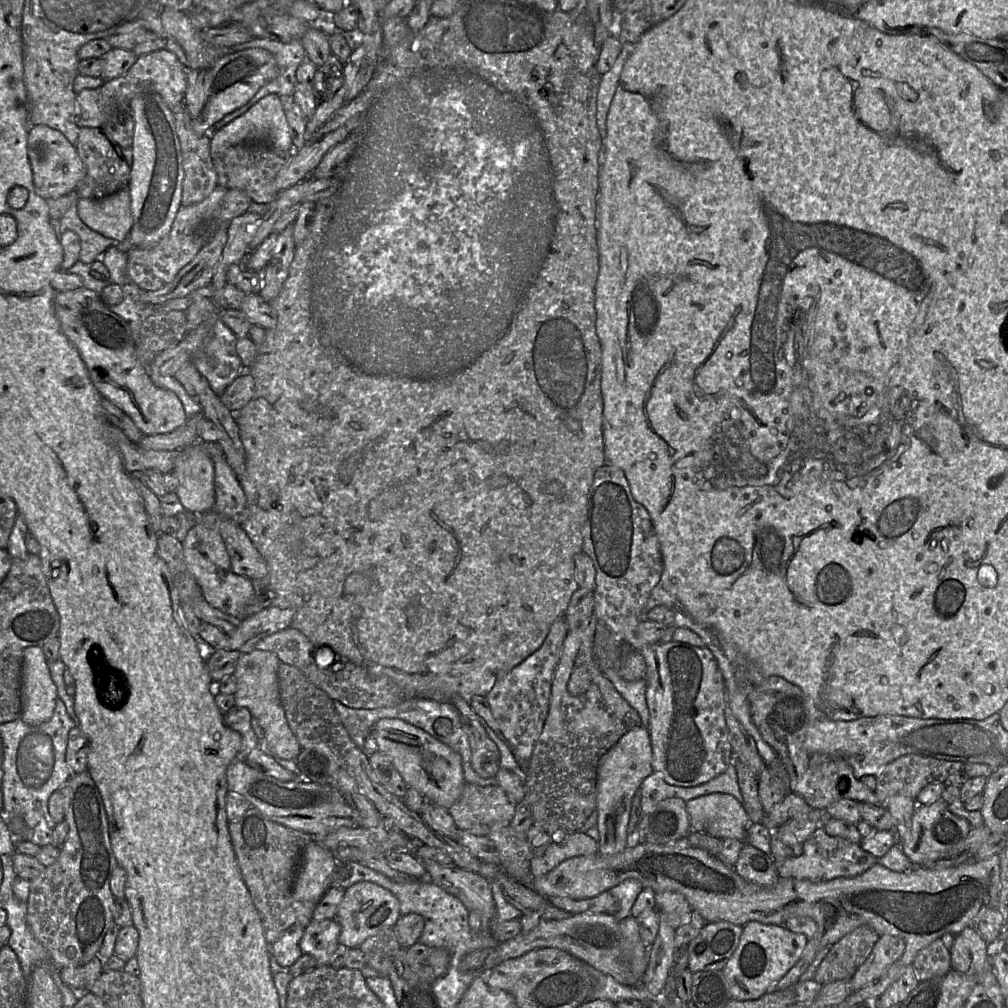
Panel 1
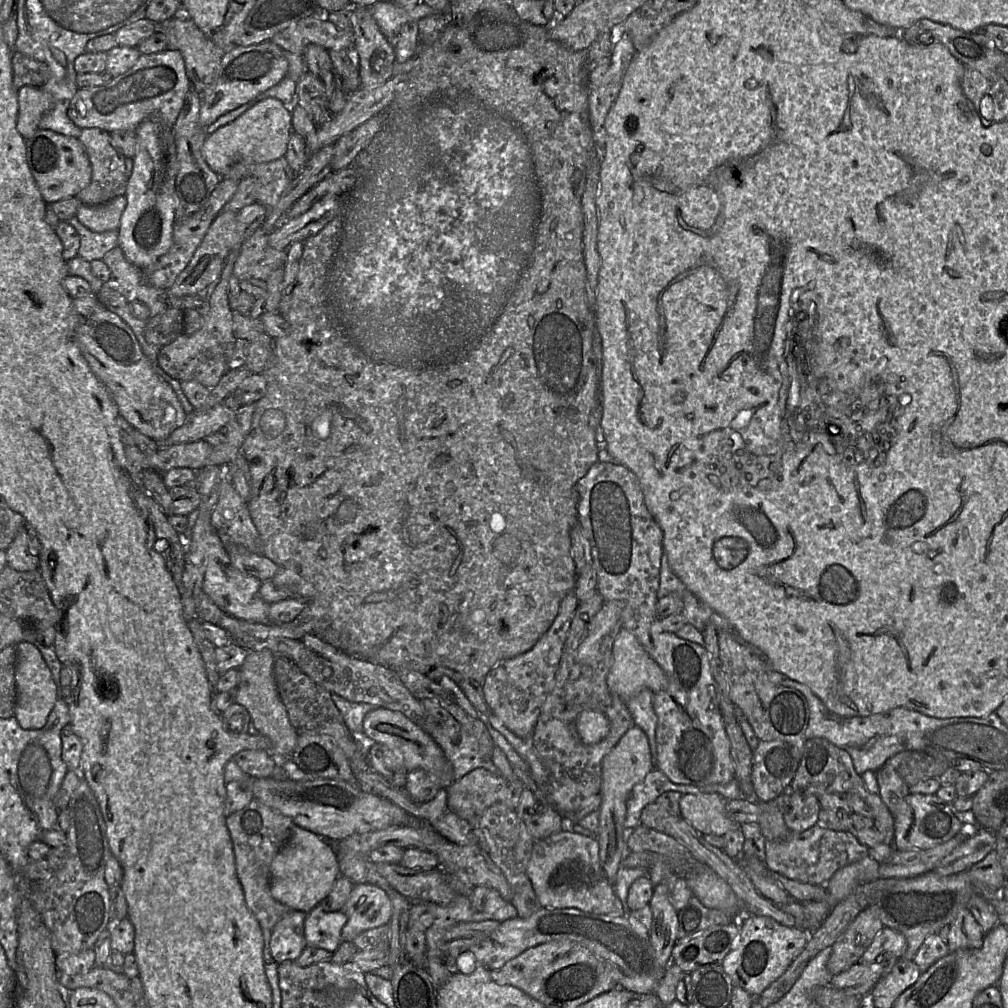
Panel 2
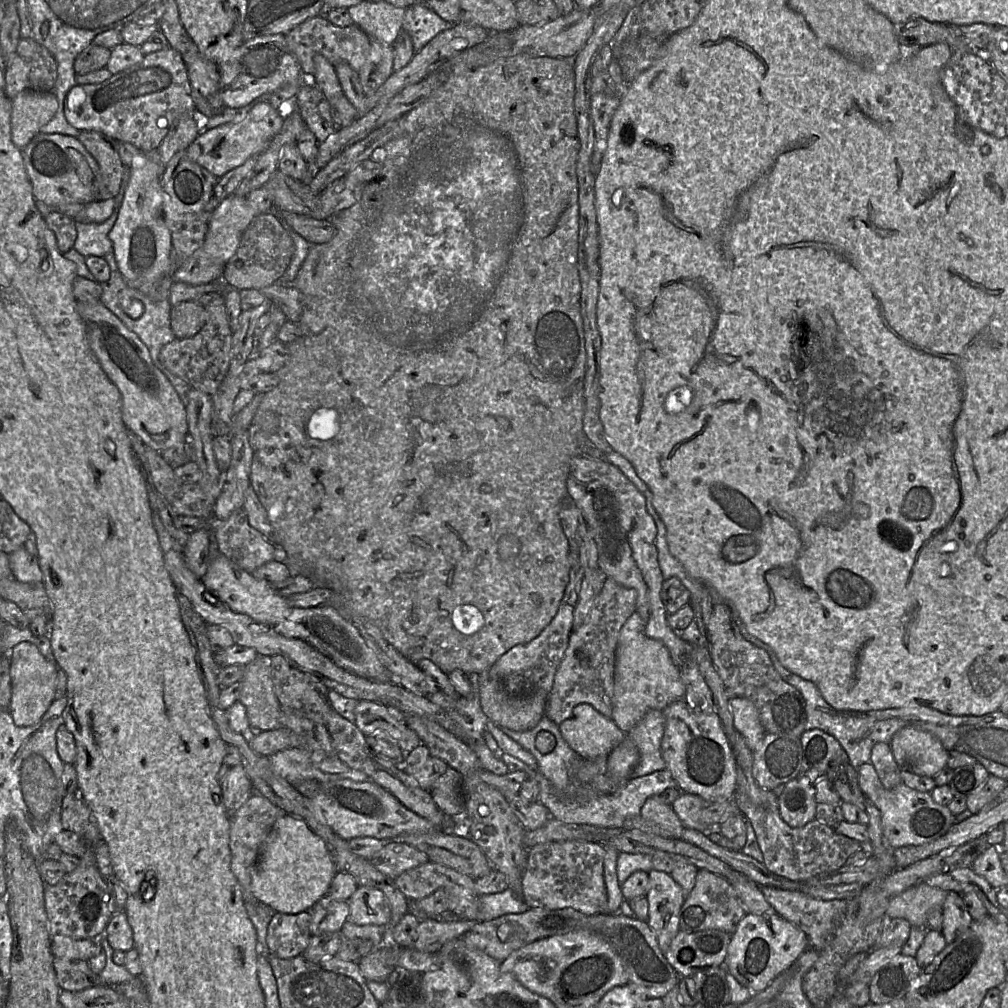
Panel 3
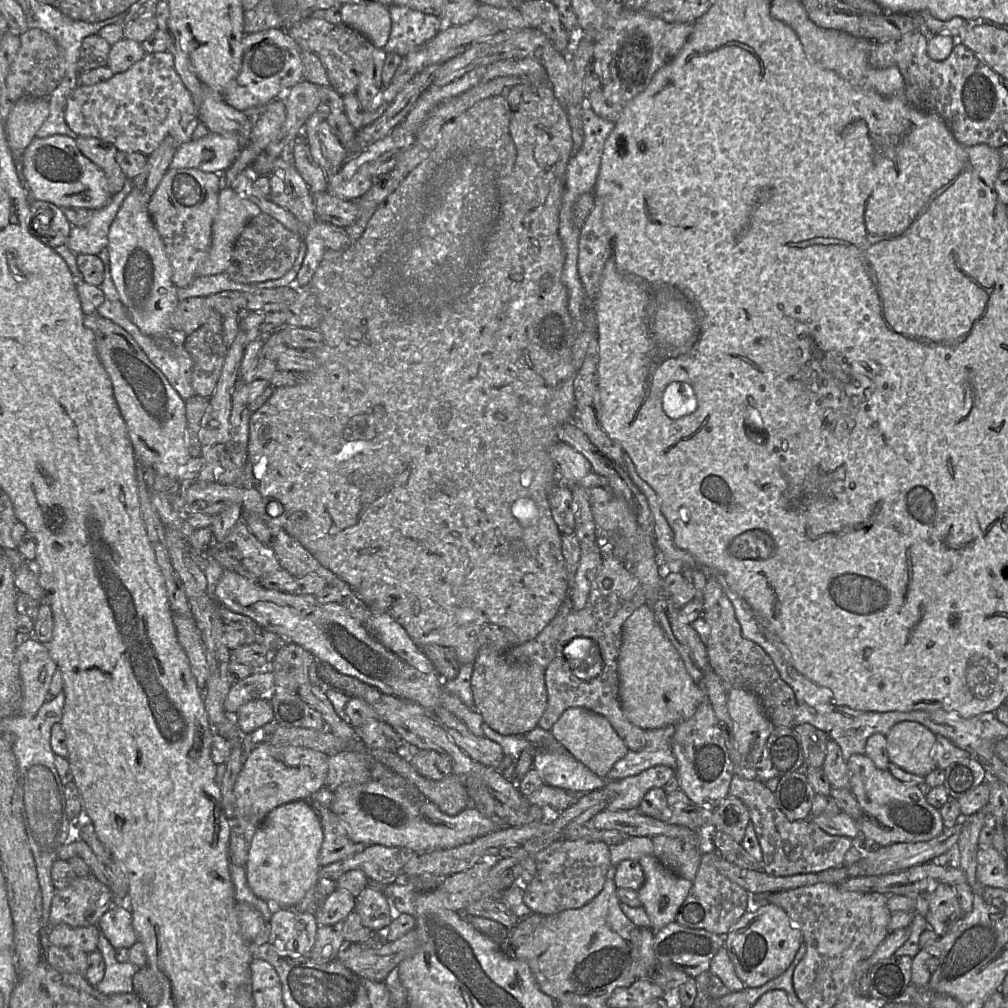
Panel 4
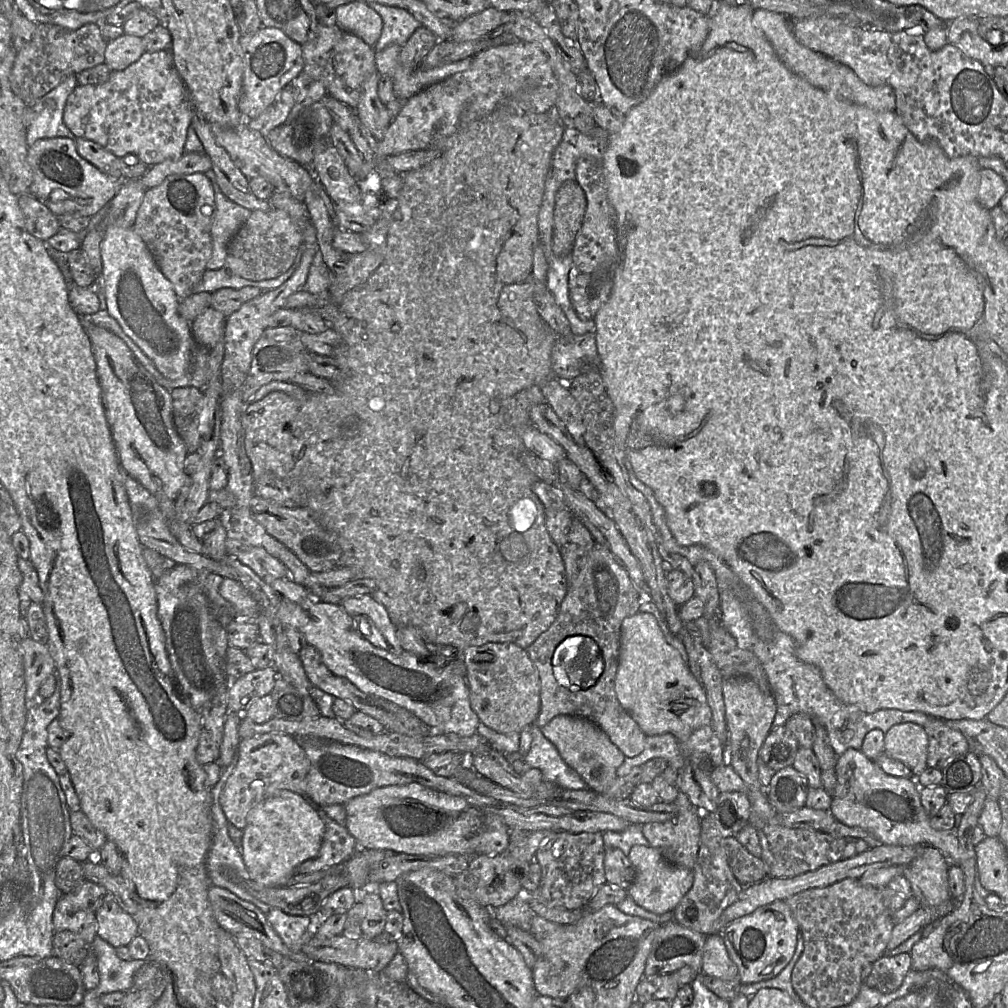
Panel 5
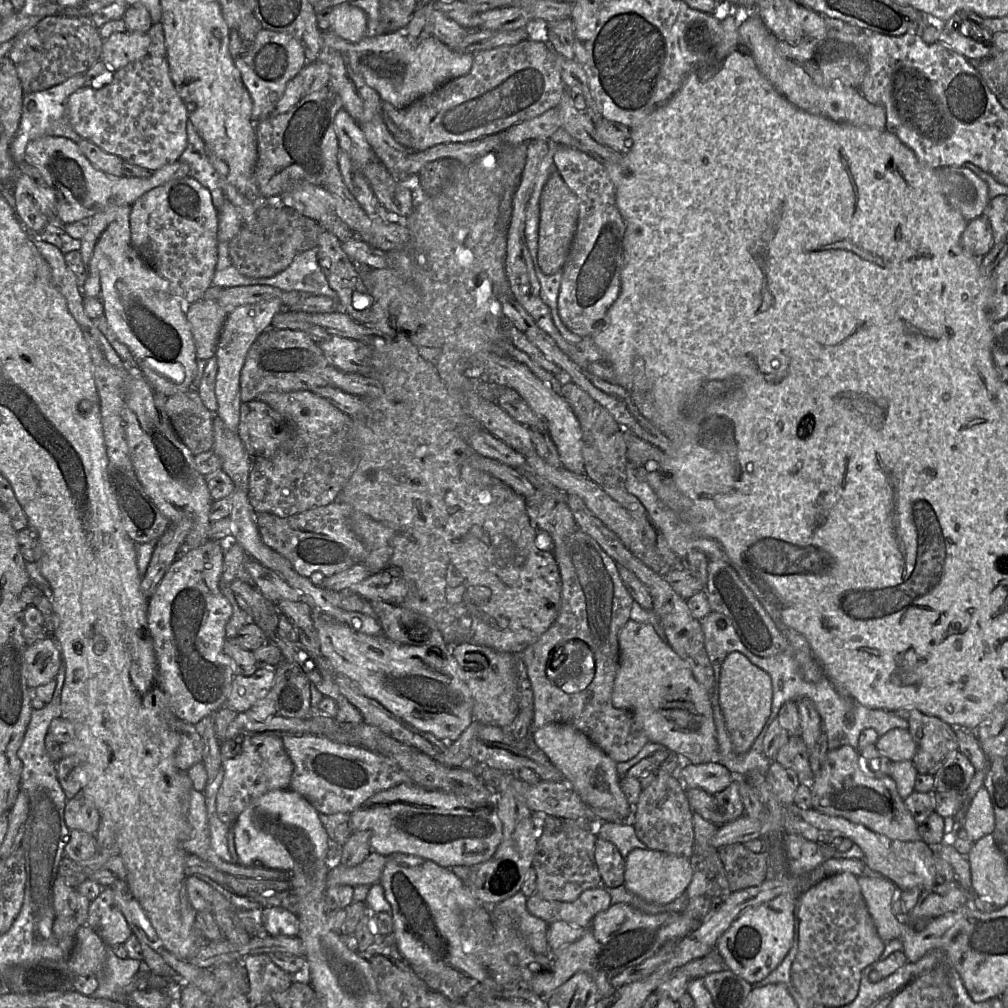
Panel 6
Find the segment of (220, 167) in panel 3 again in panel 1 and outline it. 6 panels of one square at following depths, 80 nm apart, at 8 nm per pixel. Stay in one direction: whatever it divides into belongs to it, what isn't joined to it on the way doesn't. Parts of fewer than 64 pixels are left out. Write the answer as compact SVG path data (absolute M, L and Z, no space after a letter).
M278 95L263 97L244 114L213 131L210 136L210 154L215 159L231 146L250 143L262 143L277 152L287 152L292 148L291 130Z

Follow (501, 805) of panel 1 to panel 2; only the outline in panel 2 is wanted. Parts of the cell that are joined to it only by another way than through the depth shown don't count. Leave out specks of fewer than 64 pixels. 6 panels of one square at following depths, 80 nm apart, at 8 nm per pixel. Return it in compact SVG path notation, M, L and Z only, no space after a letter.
M479 768L447 787L447 809L473 826L483 812L496 803L503 803L508 808L516 810L524 788L520 780L509 781L501 775L494 775L486 769Z

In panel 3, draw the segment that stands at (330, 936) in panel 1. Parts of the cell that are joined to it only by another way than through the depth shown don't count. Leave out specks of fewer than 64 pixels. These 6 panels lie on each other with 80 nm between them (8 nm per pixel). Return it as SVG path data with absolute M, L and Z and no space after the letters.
M328 895L321 898L310 910L309 930L312 936L340 932L349 917L347 901L337 901Z

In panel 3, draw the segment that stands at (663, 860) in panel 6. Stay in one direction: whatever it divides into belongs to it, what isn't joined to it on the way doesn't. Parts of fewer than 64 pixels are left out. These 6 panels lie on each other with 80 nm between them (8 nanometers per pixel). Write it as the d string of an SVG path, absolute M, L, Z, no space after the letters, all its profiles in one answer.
M650 870L648 924L654 931L658 946L664 954L679 931L679 912L686 897L676 881L663 871Z

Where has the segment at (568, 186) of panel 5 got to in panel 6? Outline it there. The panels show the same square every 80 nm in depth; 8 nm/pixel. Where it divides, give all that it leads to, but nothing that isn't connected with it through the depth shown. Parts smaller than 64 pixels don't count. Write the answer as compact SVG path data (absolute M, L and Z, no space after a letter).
M552 171L543 187L539 201L537 266L545 275L561 270L567 260L579 216L579 200L561 176Z

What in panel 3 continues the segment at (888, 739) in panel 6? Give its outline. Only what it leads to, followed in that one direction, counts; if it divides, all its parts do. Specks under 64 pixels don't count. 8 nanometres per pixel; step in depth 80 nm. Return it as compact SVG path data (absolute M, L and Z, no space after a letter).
M903 727L893 735L889 745L901 770L934 777L947 767L949 752L934 735L922 729Z

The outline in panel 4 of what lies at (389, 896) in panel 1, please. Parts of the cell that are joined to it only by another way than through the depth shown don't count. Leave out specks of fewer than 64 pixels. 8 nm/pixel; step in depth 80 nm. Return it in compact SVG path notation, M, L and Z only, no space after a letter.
M370 885L356 896L354 910L359 914L362 925L374 933L388 926L394 916L384 893Z

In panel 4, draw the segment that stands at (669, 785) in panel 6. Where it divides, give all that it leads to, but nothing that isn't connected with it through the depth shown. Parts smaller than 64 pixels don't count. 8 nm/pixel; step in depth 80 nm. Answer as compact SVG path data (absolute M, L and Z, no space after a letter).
M658 835L651 837L651 841L653 855L664 867L679 877L694 882L702 857L697 840Z

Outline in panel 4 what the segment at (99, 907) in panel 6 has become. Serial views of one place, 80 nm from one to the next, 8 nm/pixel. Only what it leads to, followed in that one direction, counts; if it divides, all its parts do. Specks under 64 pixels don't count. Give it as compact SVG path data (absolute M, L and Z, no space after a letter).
M114 903L100 918L98 927L115 949L129 949L137 941L132 915L126 904Z

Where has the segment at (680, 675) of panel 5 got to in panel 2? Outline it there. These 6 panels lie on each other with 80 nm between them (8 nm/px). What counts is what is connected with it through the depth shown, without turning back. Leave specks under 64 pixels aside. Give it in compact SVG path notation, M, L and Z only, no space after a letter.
M622 627L613 643L612 665L607 676L609 691L626 703L643 689L654 694L664 689L666 684L667 677L661 667L646 652L635 635Z

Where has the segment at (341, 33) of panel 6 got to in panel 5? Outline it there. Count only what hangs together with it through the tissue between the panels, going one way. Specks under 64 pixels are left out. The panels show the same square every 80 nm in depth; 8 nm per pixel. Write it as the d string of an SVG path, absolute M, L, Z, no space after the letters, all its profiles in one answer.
M350 1L335 9L336 26L374 47L383 28L381 16L365 2Z

